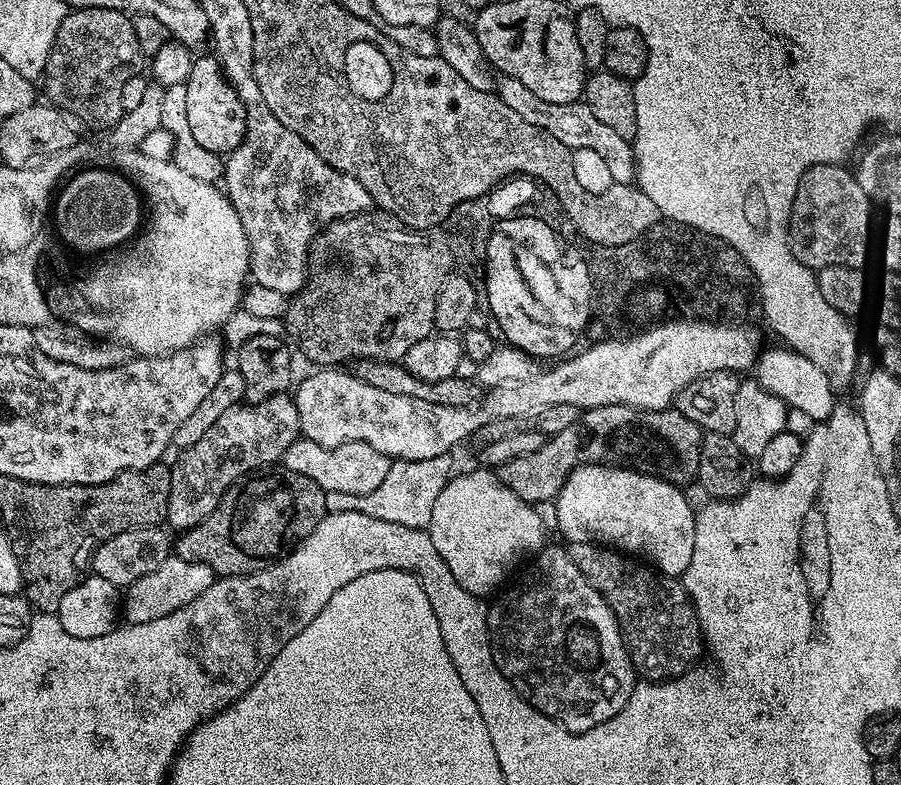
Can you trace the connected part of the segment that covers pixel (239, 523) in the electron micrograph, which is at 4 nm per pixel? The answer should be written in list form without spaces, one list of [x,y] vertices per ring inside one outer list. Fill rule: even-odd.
[[[288,472],[286,478],[288,479],[288,489],[284,492],[284,500],[282,497],[276,496],[269,504],[267,498],[264,497],[268,492],[267,486],[260,480],[249,479],[243,485],[243,487],[245,486],[244,492],[238,493],[239,491],[237,491],[231,497],[233,500],[229,508],[227,506],[216,508],[205,520],[198,522],[198,526],[188,528],[175,537],[175,555],[181,556],[186,562],[202,562],[206,566],[210,566],[220,578],[248,576],[251,572],[269,568],[271,564],[281,560],[288,555],[291,549],[296,547],[299,541],[305,540],[314,530],[314,526],[318,526],[318,522],[322,522],[322,518],[326,515],[325,492],[322,490],[322,486],[318,486],[318,482],[310,482],[310,478],[302,478],[302,474],[293,472]],[[267,508],[272,512],[277,512],[277,530],[292,532],[293,537],[286,537],[285,545],[247,544],[246,541],[240,540],[240,535],[248,527],[260,528],[267,522],[268,516],[264,513]]]

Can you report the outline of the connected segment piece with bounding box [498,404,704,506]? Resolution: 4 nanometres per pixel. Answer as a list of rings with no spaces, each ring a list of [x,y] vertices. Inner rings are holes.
[[[625,404],[598,406],[587,409],[576,424],[562,430],[562,434],[545,439],[543,446],[534,450],[534,454],[522,454],[522,458],[513,458],[511,462],[503,464],[498,475],[503,484],[518,494],[518,498],[533,506],[541,504],[543,500],[555,501],[568,475],[580,467],[582,462],[623,465],[625,468],[658,476],[671,484],[685,486],[697,479],[700,471],[700,443],[703,441],[704,432],[701,428],[675,410],[645,412],[643,408],[631,408]]]

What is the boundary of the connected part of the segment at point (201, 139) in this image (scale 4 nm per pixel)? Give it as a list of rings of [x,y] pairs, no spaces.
[[[215,55],[200,56],[192,60],[192,69],[185,81],[186,111],[190,133],[203,149],[219,154],[230,154],[244,140],[247,130],[246,110],[232,89]]]

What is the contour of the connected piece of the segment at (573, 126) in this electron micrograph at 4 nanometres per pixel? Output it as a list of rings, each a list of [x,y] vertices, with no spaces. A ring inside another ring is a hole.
[[[501,75],[498,80],[498,95],[510,110],[515,110],[526,122],[546,130],[552,139],[562,142],[567,148],[573,150],[595,150],[601,158],[606,158],[606,166],[610,170],[610,178],[613,184],[632,184],[636,174],[636,155],[632,153],[632,145],[629,137],[618,134],[618,130],[610,130],[594,115],[594,110],[583,102],[574,104],[555,104],[554,102],[542,102],[538,94],[533,94],[527,86],[522,86],[514,78]]]

